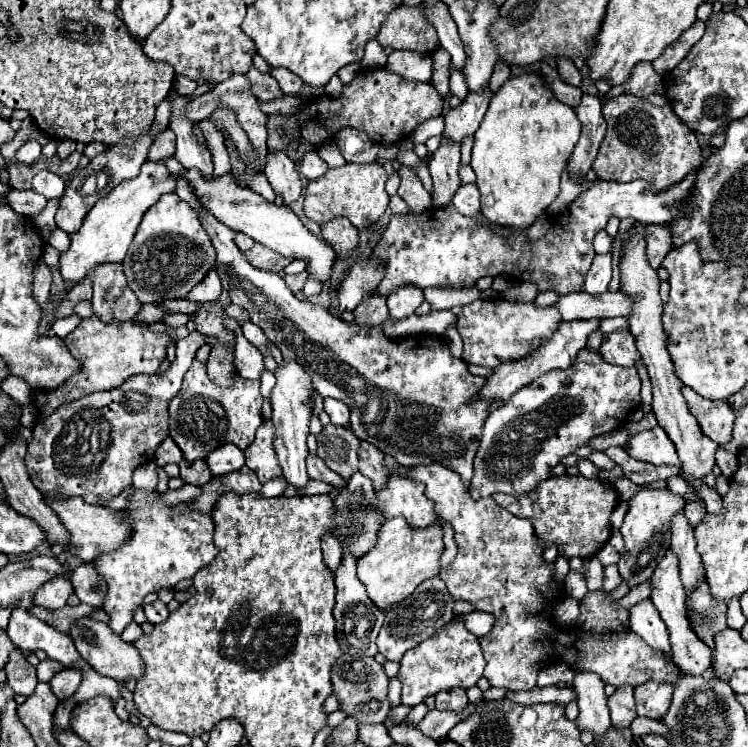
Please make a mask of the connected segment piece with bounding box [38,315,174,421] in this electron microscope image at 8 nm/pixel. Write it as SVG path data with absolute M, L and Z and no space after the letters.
M92 315L88 319L82 319L80 325L64 339L64 343L70 349L70 353L76 359L80 359L82 371L70 377L60 389L48 391L48 405L40 411L38 421L48 417L62 403L68 403L82 395L90 395L94 391L114 389L132 375L154 375L160 363L166 359L166 349L170 343L174 343L174 339L168 333L154 333L148 323L136 323L134 319L104 323L96 315Z

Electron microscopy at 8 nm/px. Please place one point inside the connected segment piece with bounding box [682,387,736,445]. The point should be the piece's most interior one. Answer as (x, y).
(716, 418)

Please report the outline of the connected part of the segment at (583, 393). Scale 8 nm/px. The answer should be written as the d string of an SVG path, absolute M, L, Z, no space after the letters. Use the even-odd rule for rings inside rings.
M582 349L570 369L546 373L544 377L538 377L532 385L520 389L520 393L516 393L516 397L512 397L508 405L492 411L484 423L480 449L474 457L474 479L470 489L472 499L490 497L498 491L518 495L536 489L540 481L550 477L550 469L554 465L558 465L566 455L574 453L574 449L586 445L588 439L624 427L628 413L642 405L640 385L642 381L634 367L610 365L602 359L600 353Z

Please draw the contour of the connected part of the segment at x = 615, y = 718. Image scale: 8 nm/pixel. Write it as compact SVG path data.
M624 685L624 689L616 689L608 697L608 709L610 709L612 725L618 729L628 727L632 723L632 719L636 717L636 705L634 705L632 691L634 689L630 685Z

